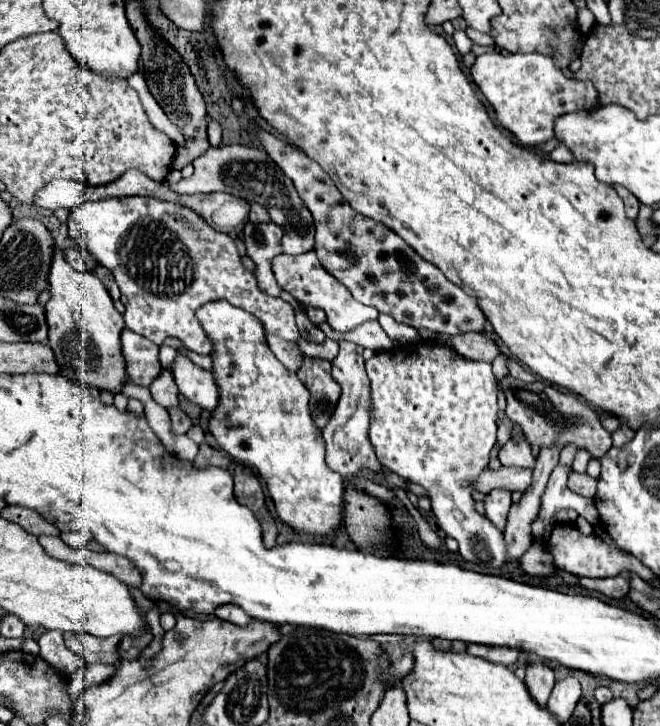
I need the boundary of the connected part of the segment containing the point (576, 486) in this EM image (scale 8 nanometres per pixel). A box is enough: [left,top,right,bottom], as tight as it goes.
[568,470,598,498]

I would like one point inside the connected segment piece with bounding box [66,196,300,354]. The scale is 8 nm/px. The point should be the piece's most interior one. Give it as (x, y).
(166, 260)

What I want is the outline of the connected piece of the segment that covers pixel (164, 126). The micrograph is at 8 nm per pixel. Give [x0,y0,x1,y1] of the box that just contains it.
[142,100,184,144]

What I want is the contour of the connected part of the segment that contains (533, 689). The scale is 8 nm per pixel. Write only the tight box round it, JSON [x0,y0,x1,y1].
[524,664,554,706]

